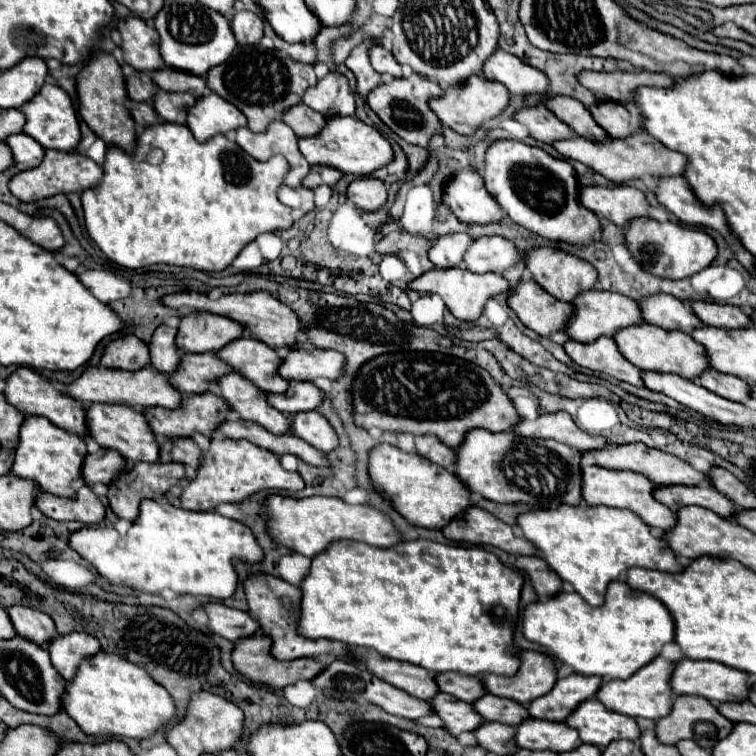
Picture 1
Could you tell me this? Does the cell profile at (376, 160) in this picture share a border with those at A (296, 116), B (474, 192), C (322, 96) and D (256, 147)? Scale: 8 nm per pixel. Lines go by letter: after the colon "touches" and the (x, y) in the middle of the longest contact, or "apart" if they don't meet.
A: touches (315, 134)
B: apart
C: touches (341, 115)
D: touches (301, 153)

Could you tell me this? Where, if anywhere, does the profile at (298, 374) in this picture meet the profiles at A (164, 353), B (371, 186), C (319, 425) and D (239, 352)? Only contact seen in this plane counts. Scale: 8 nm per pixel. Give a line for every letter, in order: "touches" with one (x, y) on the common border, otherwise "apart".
A: apart
B: apart
C: apart
D: touches (279, 372)

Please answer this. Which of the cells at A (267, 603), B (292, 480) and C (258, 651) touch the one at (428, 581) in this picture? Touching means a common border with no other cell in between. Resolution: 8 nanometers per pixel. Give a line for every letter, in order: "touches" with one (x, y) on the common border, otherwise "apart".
A: touches (307, 636)
B: apart
C: apart

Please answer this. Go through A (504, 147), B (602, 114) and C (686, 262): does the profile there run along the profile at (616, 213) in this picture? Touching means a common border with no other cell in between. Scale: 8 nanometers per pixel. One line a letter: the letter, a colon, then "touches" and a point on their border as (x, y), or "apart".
A: touches (584, 205)
B: apart
C: touches (636, 219)

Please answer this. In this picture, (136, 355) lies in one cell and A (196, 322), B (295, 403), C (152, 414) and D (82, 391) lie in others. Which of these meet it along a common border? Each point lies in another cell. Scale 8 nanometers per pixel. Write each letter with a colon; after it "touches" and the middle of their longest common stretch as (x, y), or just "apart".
A: apart
B: apart
C: apart
D: touches (124, 369)

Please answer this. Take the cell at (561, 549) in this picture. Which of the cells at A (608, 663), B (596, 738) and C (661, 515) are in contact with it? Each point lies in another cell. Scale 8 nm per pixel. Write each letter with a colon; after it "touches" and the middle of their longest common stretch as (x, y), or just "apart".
A: touches (586, 601)
B: apart
C: touches (628, 510)

